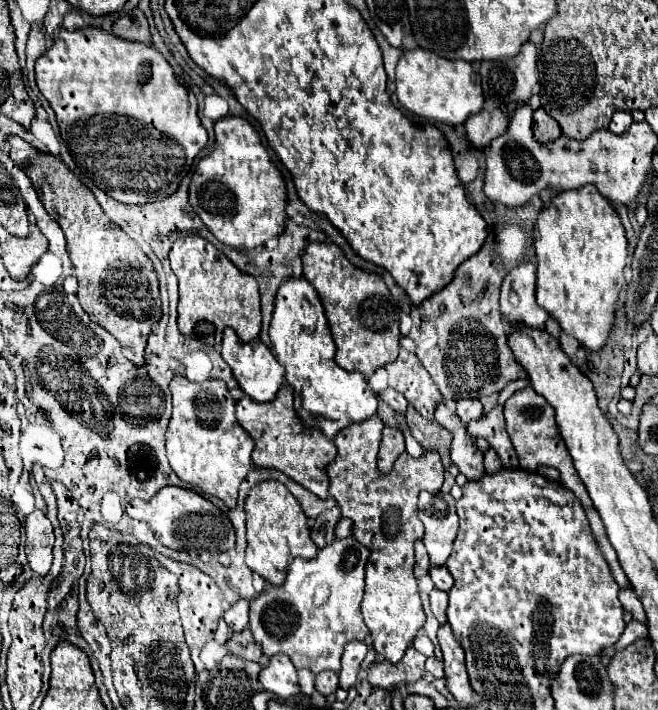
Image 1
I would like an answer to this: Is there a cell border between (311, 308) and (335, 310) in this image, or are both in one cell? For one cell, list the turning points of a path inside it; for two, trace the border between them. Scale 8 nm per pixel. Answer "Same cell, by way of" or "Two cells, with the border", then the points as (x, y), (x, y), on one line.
Two cells, with the border (302, 276), (315, 288), (323, 304), (329, 329), (335, 340), (335, 361), (337, 365), (348, 372), (362, 373), (366, 378)

